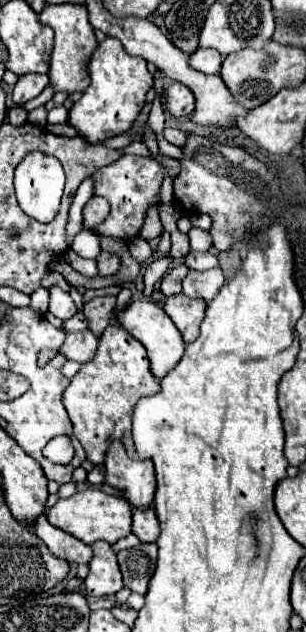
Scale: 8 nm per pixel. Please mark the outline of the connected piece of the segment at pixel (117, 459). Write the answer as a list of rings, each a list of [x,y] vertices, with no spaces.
[[[113,442],[105,458],[105,482],[123,492],[133,508],[149,508],[155,498],[155,470],[149,460],[131,460],[121,442]]]

